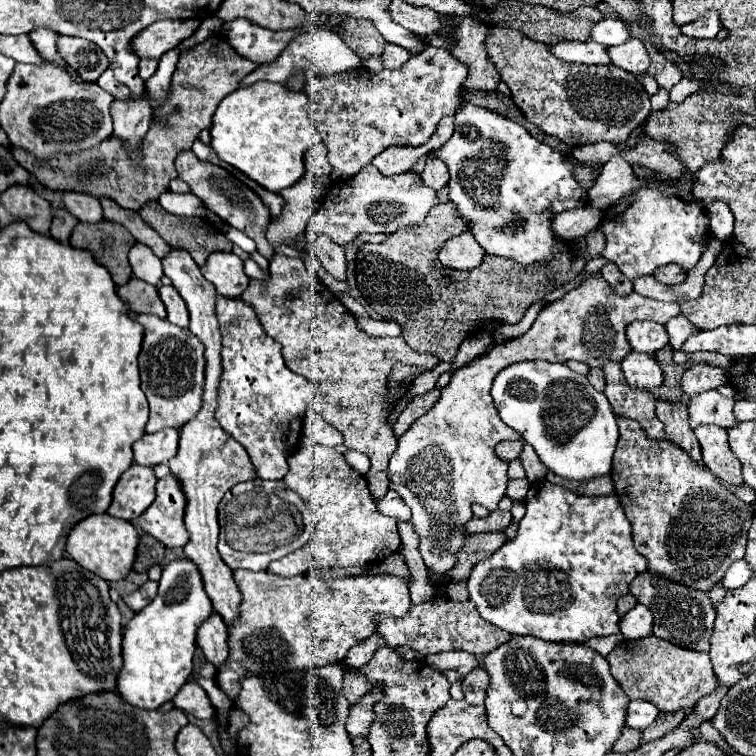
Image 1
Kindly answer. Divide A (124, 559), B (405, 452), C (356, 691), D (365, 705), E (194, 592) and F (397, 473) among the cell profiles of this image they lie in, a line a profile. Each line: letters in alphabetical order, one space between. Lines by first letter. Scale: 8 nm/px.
A
B F
C
D
E

